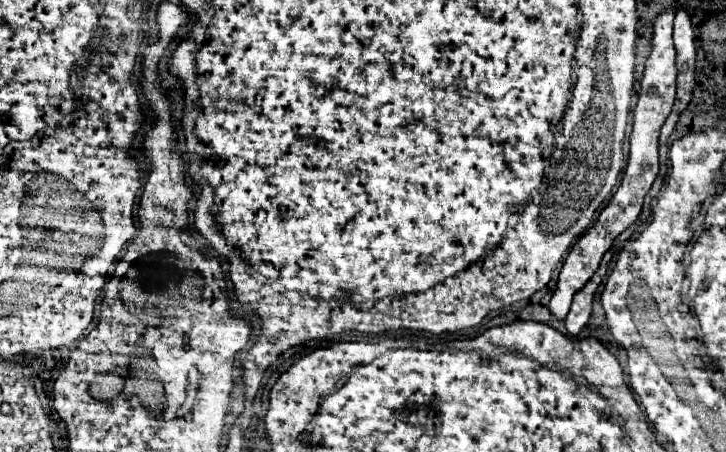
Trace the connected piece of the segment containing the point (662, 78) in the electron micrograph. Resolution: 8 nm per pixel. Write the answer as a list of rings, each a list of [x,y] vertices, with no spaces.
[[[667,8],[663,14],[657,16],[657,22],[655,22],[653,50],[651,50],[651,56],[647,58],[645,74],[643,74],[643,80],[641,80],[639,100],[637,100],[637,106],[633,110],[631,152],[629,152],[629,160],[627,160],[627,168],[625,168],[625,174],[621,178],[621,184],[619,184],[617,192],[613,194],[611,202],[605,206],[605,210],[601,210],[597,222],[575,242],[575,246],[571,248],[571,252],[569,252],[561,272],[559,272],[557,290],[553,292],[553,298],[549,302],[549,312],[553,316],[557,316],[559,320],[565,320],[565,316],[571,308],[573,294],[579,292],[589,282],[589,278],[597,272],[599,262],[601,262],[603,254],[611,248],[613,240],[637,220],[637,216],[641,214],[643,198],[649,192],[653,180],[657,178],[657,172],[659,172],[659,160],[657,160],[659,130],[661,130],[665,118],[671,114],[673,102],[675,102],[675,90],[677,90],[675,48],[673,48],[673,40],[671,40],[673,16],[675,16],[675,12],[671,8]]]

